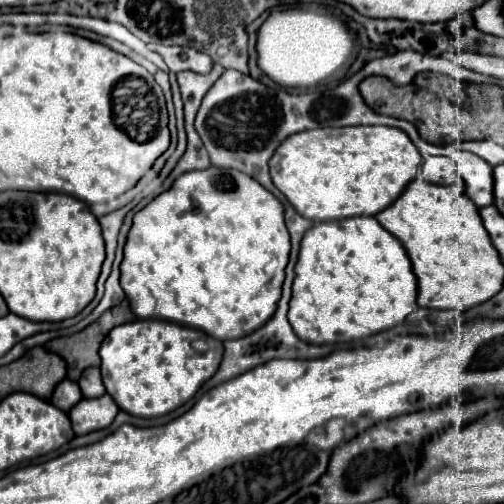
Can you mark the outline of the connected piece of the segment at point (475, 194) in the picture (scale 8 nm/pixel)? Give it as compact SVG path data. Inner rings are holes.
M455 147L451 149L449 157L457 163L457 171L465 179L465 193L477 205L485 207L493 203L493 167L487 165L481 157L461 151Z

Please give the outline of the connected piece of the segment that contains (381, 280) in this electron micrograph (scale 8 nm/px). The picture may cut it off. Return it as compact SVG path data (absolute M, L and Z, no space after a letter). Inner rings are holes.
M361 215L313 225L301 241L299 261L295 267L297 275L293 281L293 297L289 301L289 323L293 331L303 341L323 345L355 341L395 327L417 309L417 279L411 265L401 241L385 231L375 217Z

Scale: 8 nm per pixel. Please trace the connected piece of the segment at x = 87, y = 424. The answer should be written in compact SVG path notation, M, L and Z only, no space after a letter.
M105 393L105 395L95 397L95 399L79 401L69 411L69 419L71 419L75 435L85 435L85 433L109 427L115 419L117 411L119 411L117 403L113 401L111 395Z

